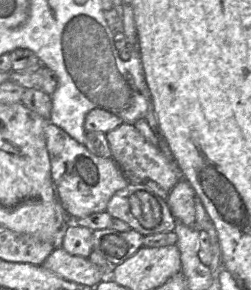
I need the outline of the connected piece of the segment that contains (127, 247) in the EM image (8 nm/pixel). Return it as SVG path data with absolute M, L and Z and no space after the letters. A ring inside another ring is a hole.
M100 229L92 233L92 249L112 265L120 265L143 247L144 236L136 230L126 232Z

